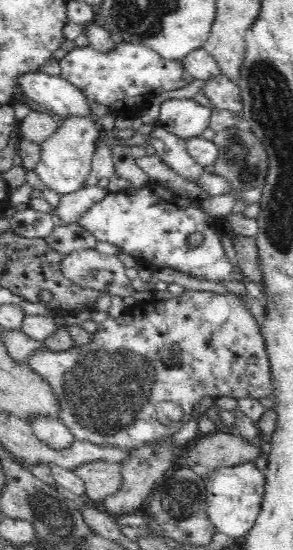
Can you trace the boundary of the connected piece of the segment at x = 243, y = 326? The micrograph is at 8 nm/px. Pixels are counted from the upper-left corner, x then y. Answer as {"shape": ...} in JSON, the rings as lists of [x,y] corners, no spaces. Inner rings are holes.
{"shape":[[[184,290],[180,296],[168,300],[136,300],[132,308],[126,308],[122,316],[108,318],[98,324],[92,340],[86,346],[74,346],[70,350],[38,350],[24,362],[44,378],[60,406],[58,418],[70,428],[74,442],[92,442],[96,446],[114,446],[120,450],[138,450],[150,442],[160,442],[164,438],[164,428],[158,422],[158,406],[164,402],[174,402],[182,408],[182,420],[176,428],[184,428],[192,420],[194,406],[202,398],[218,400],[222,396],[230,398],[272,398],[272,364],[266,352],[266,342],[262,336],[262,326],[254,320],[244,302],[244,296],[226,292],[200,292]],[[160,352],[174,352],[182,364],[166,366]]]}

